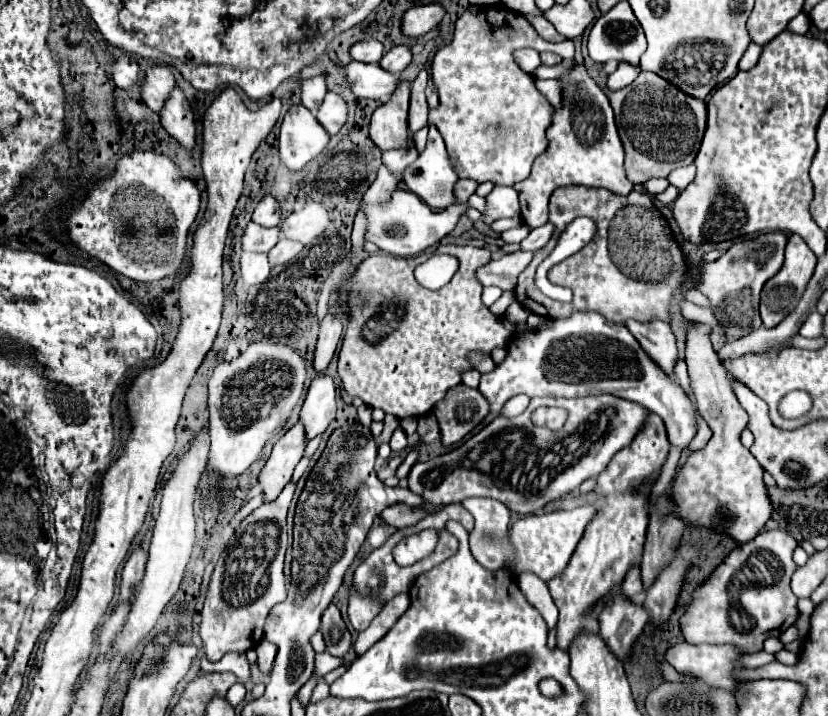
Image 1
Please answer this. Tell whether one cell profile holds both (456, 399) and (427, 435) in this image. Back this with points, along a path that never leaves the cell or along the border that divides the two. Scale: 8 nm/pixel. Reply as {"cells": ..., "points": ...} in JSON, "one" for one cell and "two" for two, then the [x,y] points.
{"cells":"two","points":[[433,411],[433,414],[435,414],[440,428],[440,439]]}

